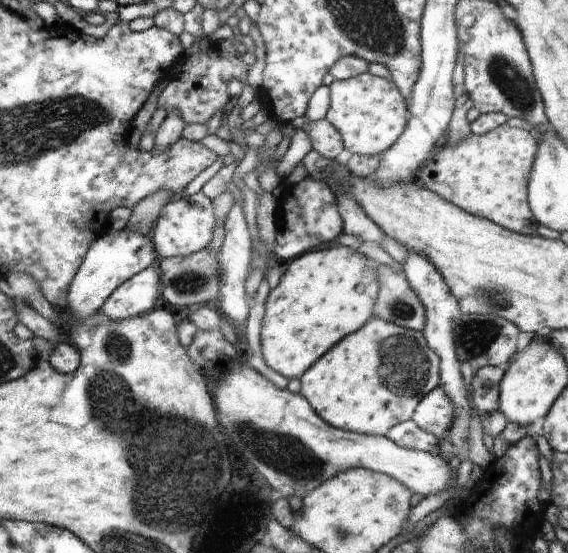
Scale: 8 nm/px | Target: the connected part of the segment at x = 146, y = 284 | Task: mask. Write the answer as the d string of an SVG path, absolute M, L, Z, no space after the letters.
M151 265L116 287L100 311L111 320L140 316L153 310L160 294L159 269L157 265Z

